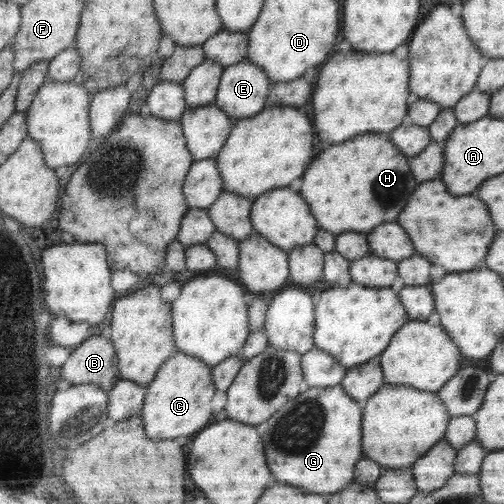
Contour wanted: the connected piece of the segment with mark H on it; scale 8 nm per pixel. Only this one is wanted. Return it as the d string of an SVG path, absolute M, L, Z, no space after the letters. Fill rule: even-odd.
M361 134L324 150L301 176L304 182L299 193L308 203L320 229L336 236L349 232L368 234L379 224L396 221L408 202L408 196L419 185L411 173L409 159L394 146L388 135Z

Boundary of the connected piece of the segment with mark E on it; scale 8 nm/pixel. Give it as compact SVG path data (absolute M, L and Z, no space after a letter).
M242 59L223 68L214 104L233 122L250 118L266 107L271 86L264 69Z

